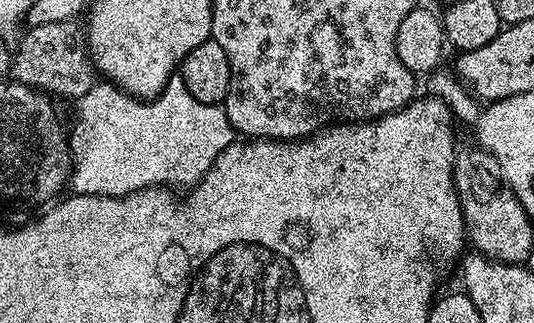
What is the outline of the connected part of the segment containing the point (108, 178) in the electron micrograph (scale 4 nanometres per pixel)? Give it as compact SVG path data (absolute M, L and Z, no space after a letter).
M181 77L170 79L156 98L147 100L127 95L109 81L98 81L82 99L77 100L76 107L74 128L68 131L72 164L68 187L75 195L131 195L133 191L159 185L189 189L201 181L204 173L212 169L216 157L220 157L220 153L224 153L224 149L236 139L225 106L196 101Z

